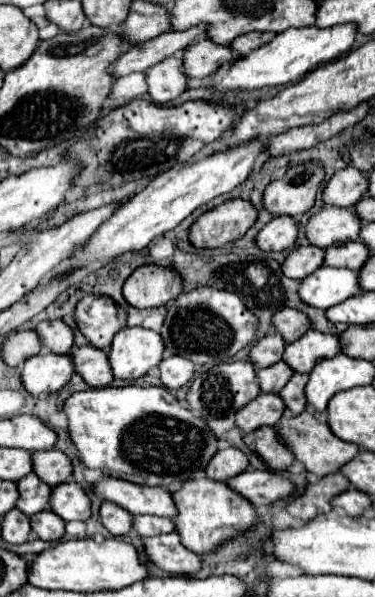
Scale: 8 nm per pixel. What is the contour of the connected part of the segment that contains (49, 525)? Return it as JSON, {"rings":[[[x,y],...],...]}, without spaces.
{"rings":[[[39,511],[31,515],[31,529],[43,541],[59,541],[65,535],[65,521],[53,511]]]}

